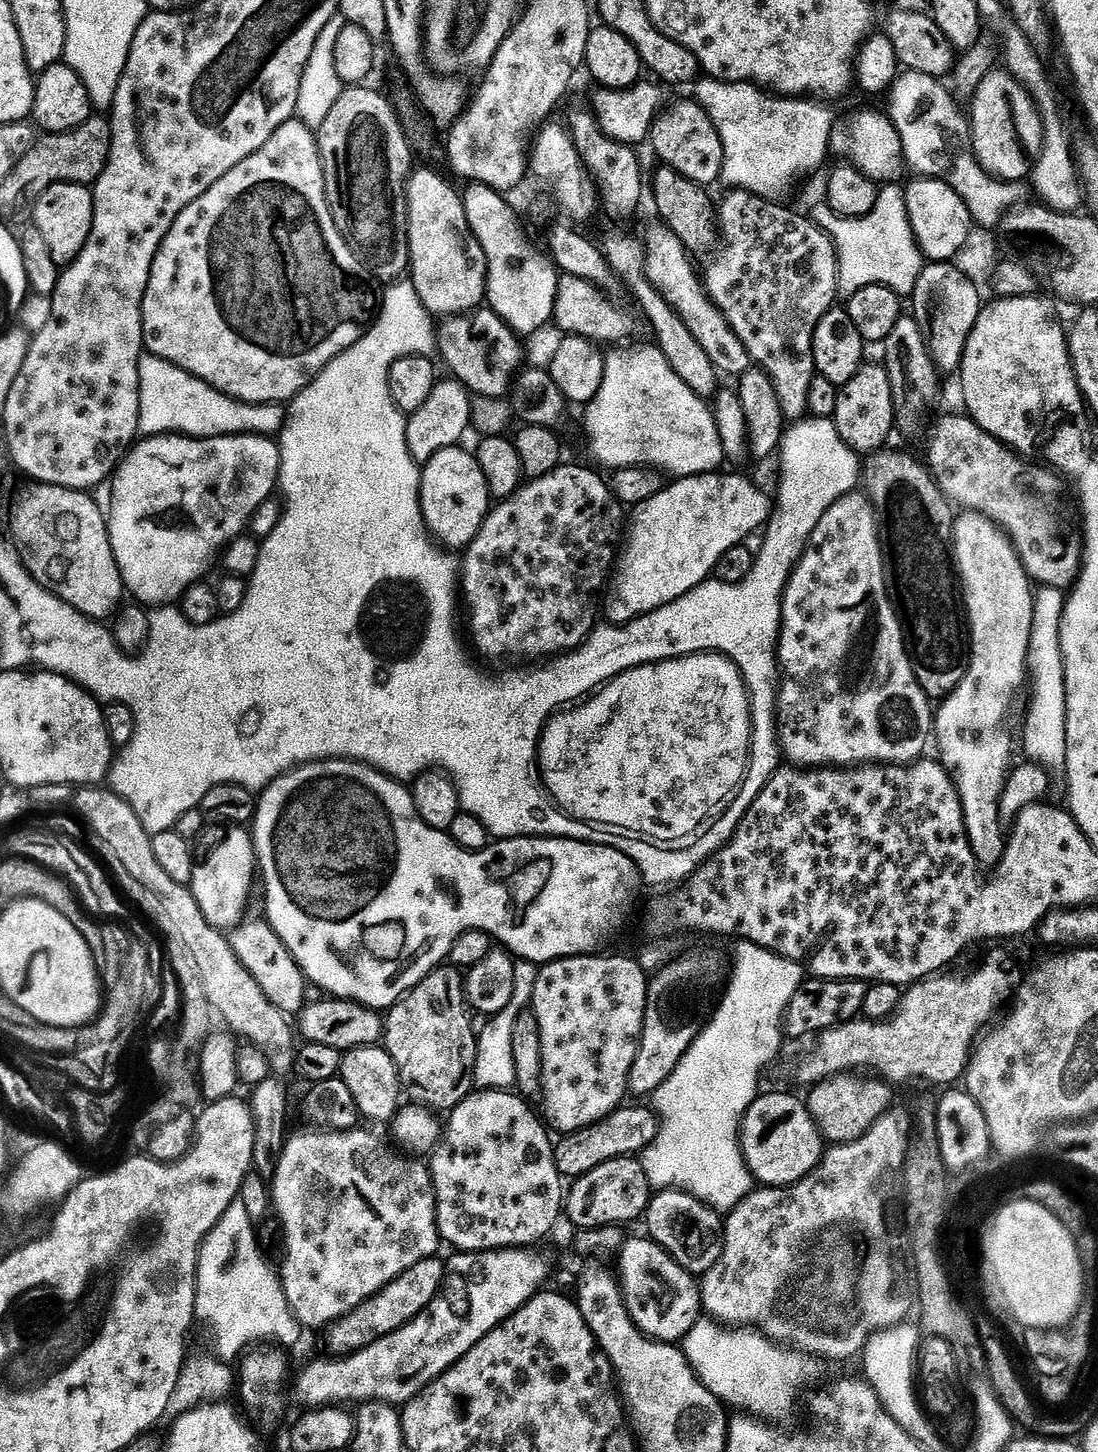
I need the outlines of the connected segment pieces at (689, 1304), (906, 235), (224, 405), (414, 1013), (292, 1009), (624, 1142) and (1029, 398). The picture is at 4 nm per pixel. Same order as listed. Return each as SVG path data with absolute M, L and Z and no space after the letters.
M625 1239L624 1246L620 1250L618 1283L624 1294L624 1304L636 1327L645 1336L661 1342L683 1341L702 1316L700 1285L697 1277L687 1272L655 1240L643 1239Z
M888 182L885 183L878 191L877 196L875 200L874 207L871 208L871 210L866 215L857 216L857 217L839 217L835 214L829 215L829 219L827 222L824 222L825 229L828 231L829 236L832 239L833 244L836 247L836 254L837 254L837 287L839 288L839 291L846 296L851 296L859 289L868 287L869 285L880 285L880 286L887 286L891 288L891 290L894 290L895 293L899 296L908 296L911 295L913 291L913 285L911 284L911 281L904 280L903 272L904 272L904 264L908 260L908 253L911 252L911 250L915 249L916 243L915 239L913 237L913 232L910 227L910 222L908 220L908 214L905 206L905 200L904 200L904 191L905 189L896 182Z
M151 354L141 356L138 362L140 379L139 435L144 438L179 434L193 438L209 436L242 436L255 434L275 437L283 429L286 419L284 404L244 404L231 400L204 380L185 372L176 364Z
M455 966L434 969L387 1009L383 1047L393 1059L401 1089L411 1103L444 1114L474 1091L477 1029L468 1017L465 977Z
M260 914L252 915L245 915L229 931L228 941L232 952L261 986L267 1000L274 1003L285 1014L299 1013L306 1002L306 997L304 998L306 977L267 919Z
M621 1106L606 1118L602 1118L590 1126L561 1135L560 1140L557 1139L554 1144L556 1169L564 1178L585 1176L588 1172L603 1169L604 1165L612 1163L614 1158L640 1154L651 1146L659 1132L660 1121L657 1113L651 1107L627 1108L627 1106Z
M1009 296L993 299L993 304L985 303L966 342L958 369L964 404L968 407L967 415L997 439L1008 436L1008 428L1012 428L1016 412L1020 412L1020 416L1028 412L1028 416L1036 416L1036 420L1044 424L1044 409L1052 408L1052 420L1056 420L1056 404L1064 404L1064 408L1068 408L1068 404L1076 404L1076 393L1080 391L1072 375L1065 325L1060 325L1051 306L1036 296Z

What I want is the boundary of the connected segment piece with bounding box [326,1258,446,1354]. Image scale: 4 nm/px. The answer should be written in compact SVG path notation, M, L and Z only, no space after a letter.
M440 1258L423 1260L414 1266L410 1266L410 1270L406 1270L396 1280L392 1280L380 1292L376 1292L367 1300L362 1302L350 1314L343 1316L341 1320L336 1321L327 1329L329 1353L332 1354L351 1354L359 1352L360 1349L372 1344L375 1340L381 1340L384 1336L389 1336L391 1332L396 1332L406 1322L410 1322L418 1315L419 1312L424 1312L430 1302L438 1295L446 1284L446 1276L444 1280L444 1264Z

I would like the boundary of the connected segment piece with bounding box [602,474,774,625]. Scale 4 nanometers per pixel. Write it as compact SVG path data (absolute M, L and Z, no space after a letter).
M709 474L707 476L685 476L683 478L676 478L671 481L672 484L661 487L659 491L663 496L682 496L686 500L686 506L682 500L676 500L672 498L672 502L666 502L662 508L658 506L658 502L651 504L648 508L648 514L644 514L644 503L642 502L642 518L640 522L644 524L644 532L636 532L636 576L628 576L630 572L626 570L624 574L626 576L614 576L614 586L616 586L616 596L612 596L608 601L603 601L602 612L609 616L607 618L613 625L623 625L628 624L632 620L639 620L640 617L648 615L650 612L659 612L661 610L667 609L669 606L675 605L675 602L678 598L682 598L682 594L686 594L690 590L694 590L699 586L699 584L704 583L705 580L709 579L717 571L717 565L720 562L720 559L732 548L736 548L740 545L743 545L748 539L747 536L752 536L756 531L759 533L761 529L765 527L768 523L769 515L773 509L773 501L770 499L770 496L767 496L762 489L759 488L756 484L751 484L748 480L743 480L740 476L720 476L721 474Z

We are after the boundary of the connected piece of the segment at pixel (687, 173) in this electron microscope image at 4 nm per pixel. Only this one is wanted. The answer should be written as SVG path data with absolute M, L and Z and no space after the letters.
M688 98L681 104L676 104L672 109L664 110L657 117L652 126L650 135L650 145L654 151L660 155L661 165L673 168L678 174L682 174L687 180L693 180L695 184L709 186L715 180L721 179L724 171L724 151L722 150L722 138L714 126L714 122L706 114L706 110L701 104L696 103L695 99Z

